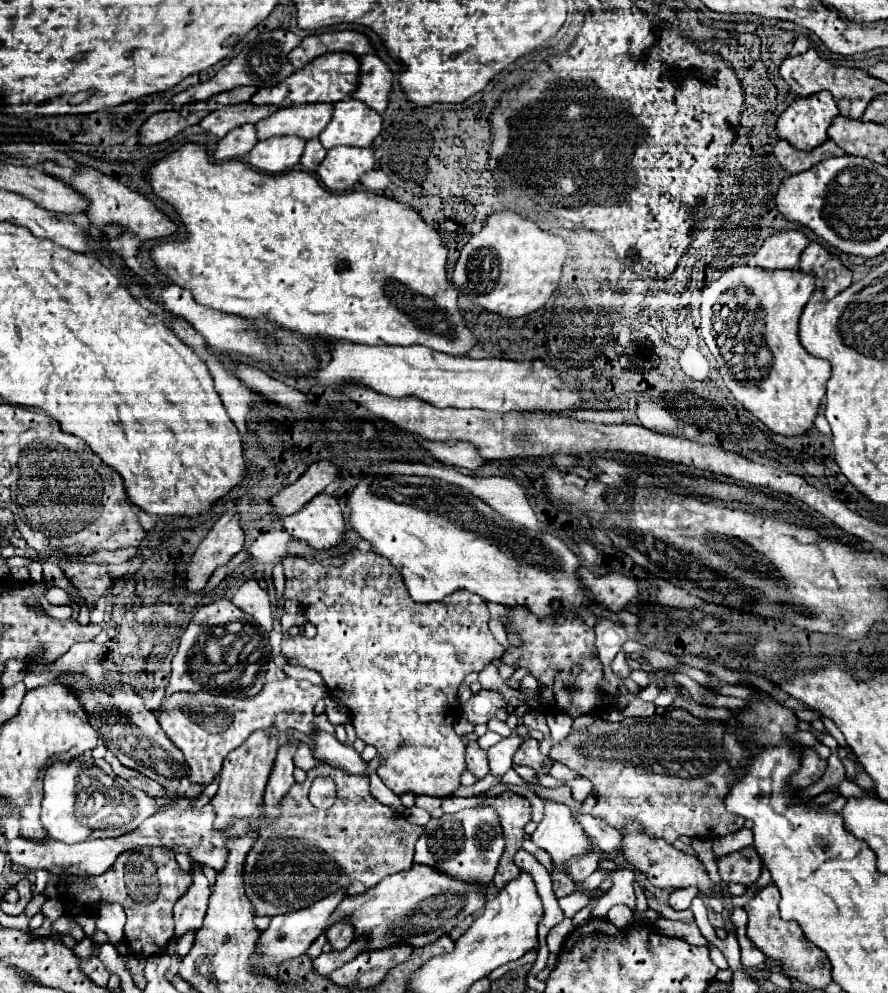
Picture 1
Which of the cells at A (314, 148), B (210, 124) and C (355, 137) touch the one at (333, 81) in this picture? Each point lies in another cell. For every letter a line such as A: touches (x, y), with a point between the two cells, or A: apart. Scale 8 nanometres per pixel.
A: apart
B: touches (263, 104)
C: touches (341, 100)

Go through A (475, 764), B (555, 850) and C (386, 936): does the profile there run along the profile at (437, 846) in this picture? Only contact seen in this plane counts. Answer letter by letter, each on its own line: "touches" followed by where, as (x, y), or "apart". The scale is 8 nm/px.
A: apart
B: apart
C: touches (450, 876)

